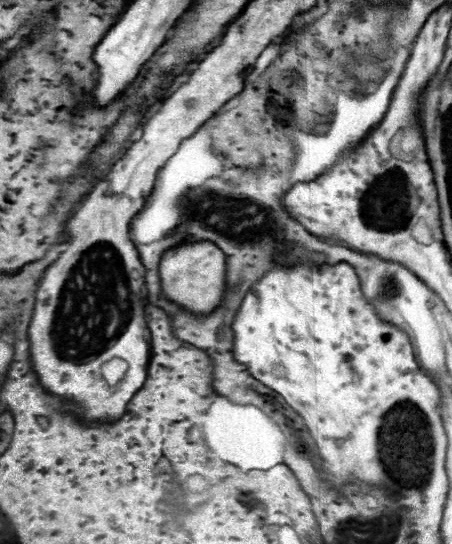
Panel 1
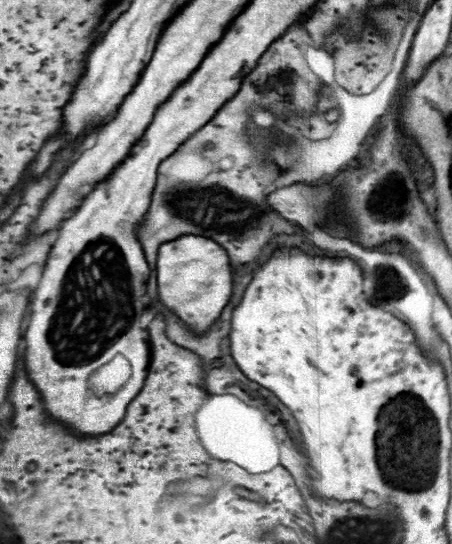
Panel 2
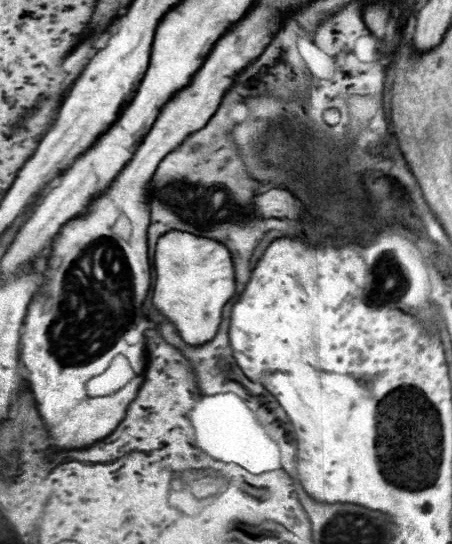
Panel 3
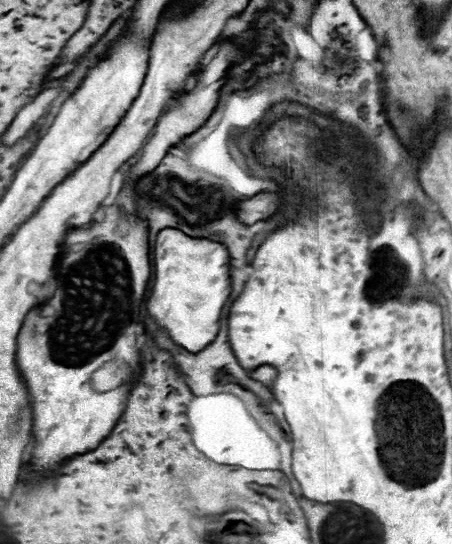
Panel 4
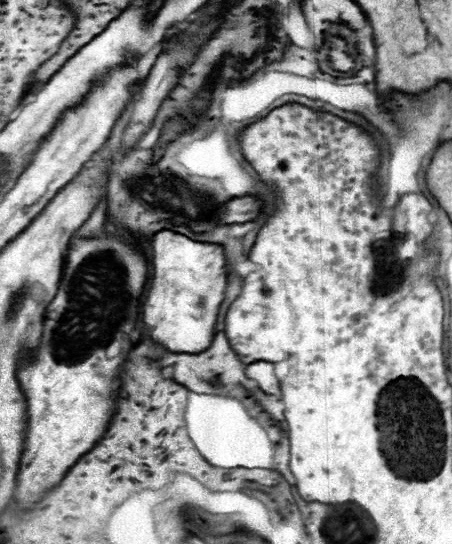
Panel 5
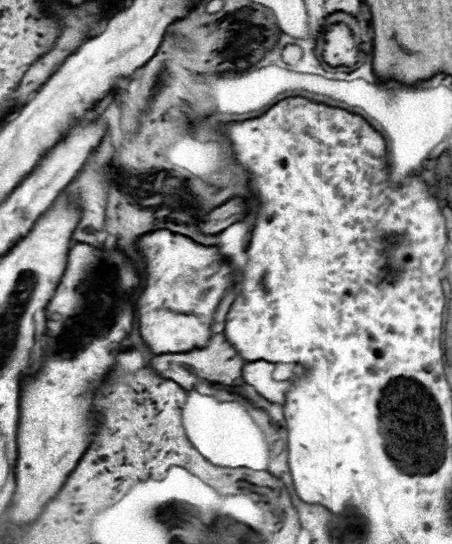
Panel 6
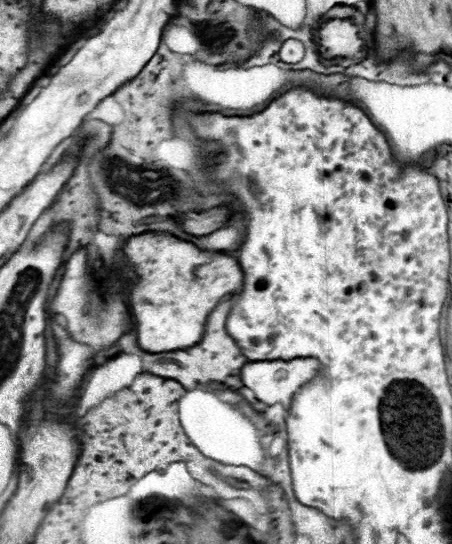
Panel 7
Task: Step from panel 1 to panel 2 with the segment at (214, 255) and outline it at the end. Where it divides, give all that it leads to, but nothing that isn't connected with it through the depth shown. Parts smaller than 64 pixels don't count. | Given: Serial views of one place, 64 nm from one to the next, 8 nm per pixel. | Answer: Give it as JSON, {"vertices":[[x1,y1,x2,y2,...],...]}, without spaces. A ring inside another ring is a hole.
{"vertices":[[188,234,162,244,158,250,156,274,158,298,196,332,204,332,212,326,232,294,228,254,210,238,192,238,192,234]]}

